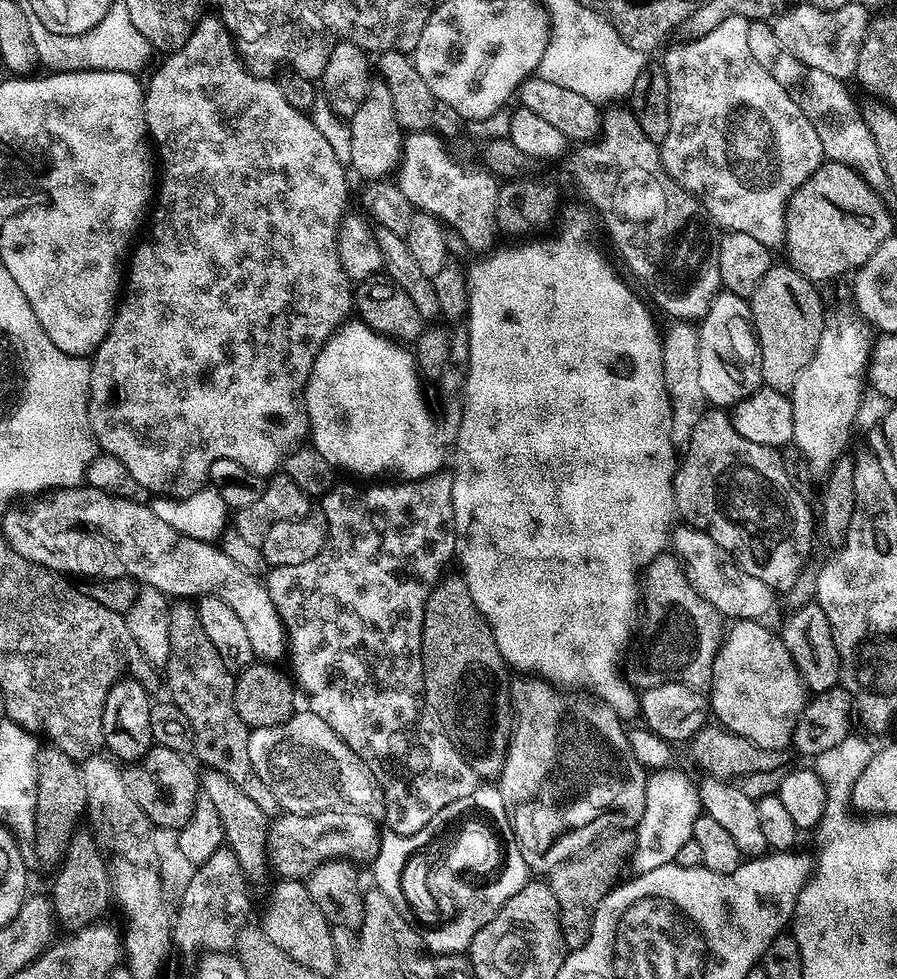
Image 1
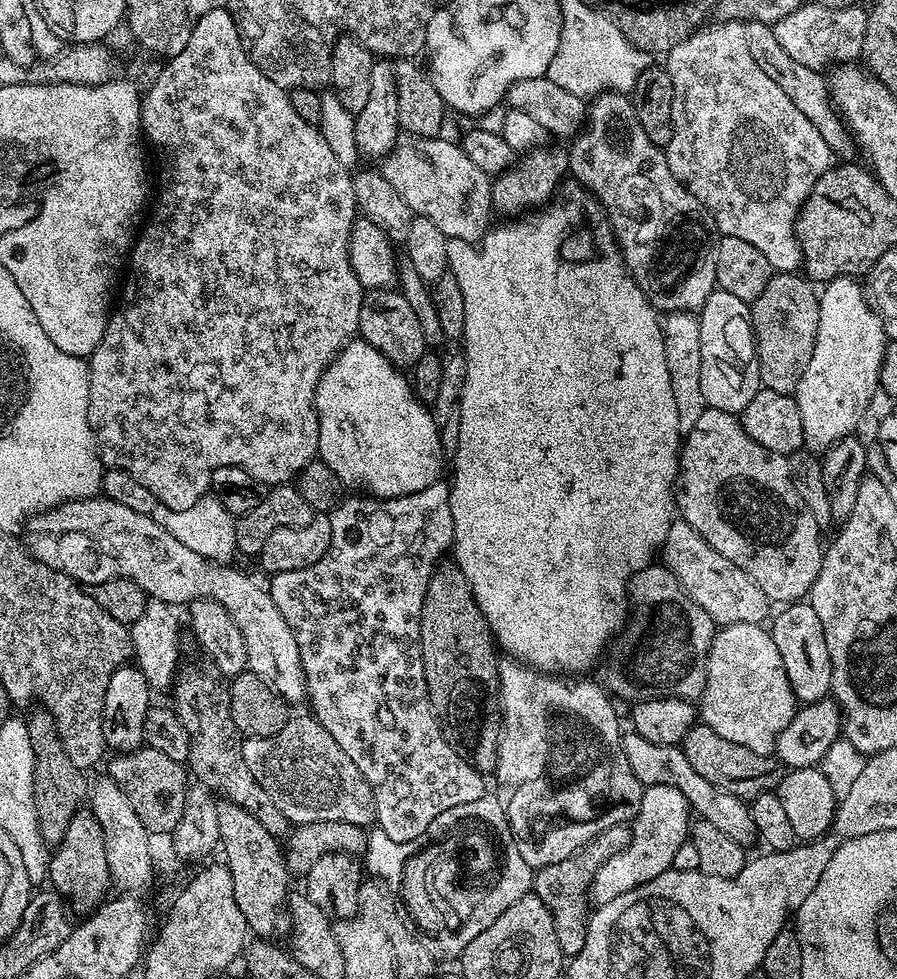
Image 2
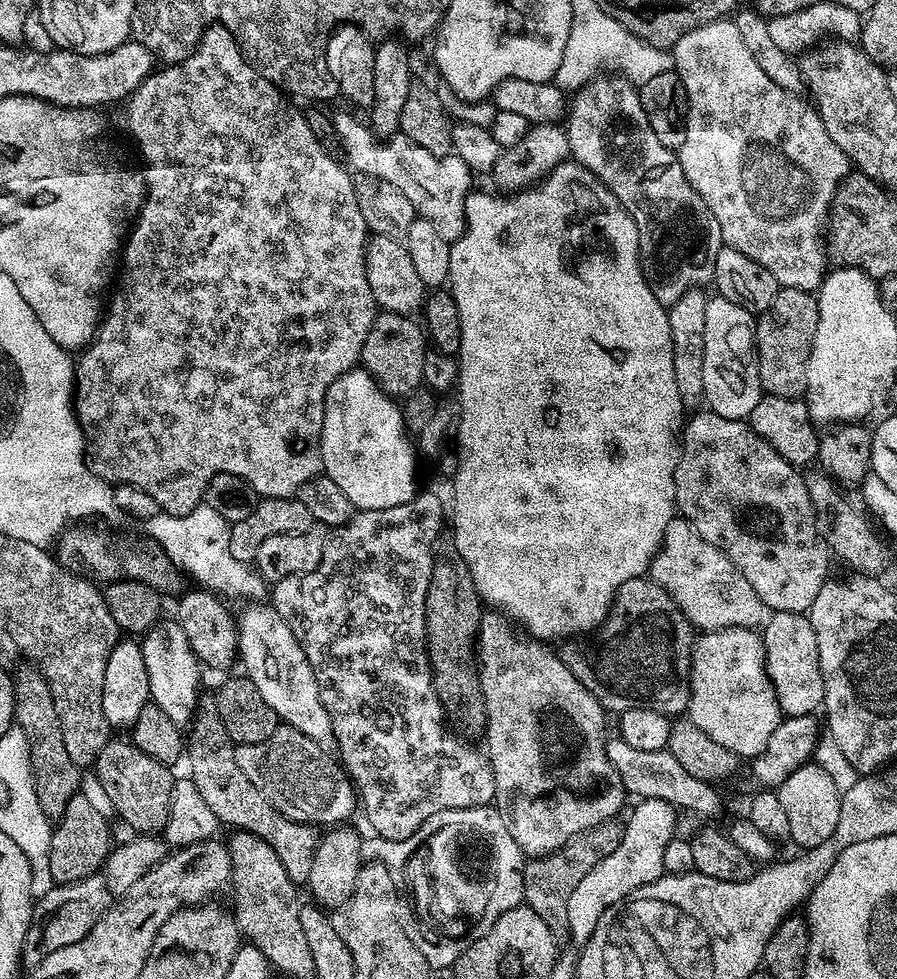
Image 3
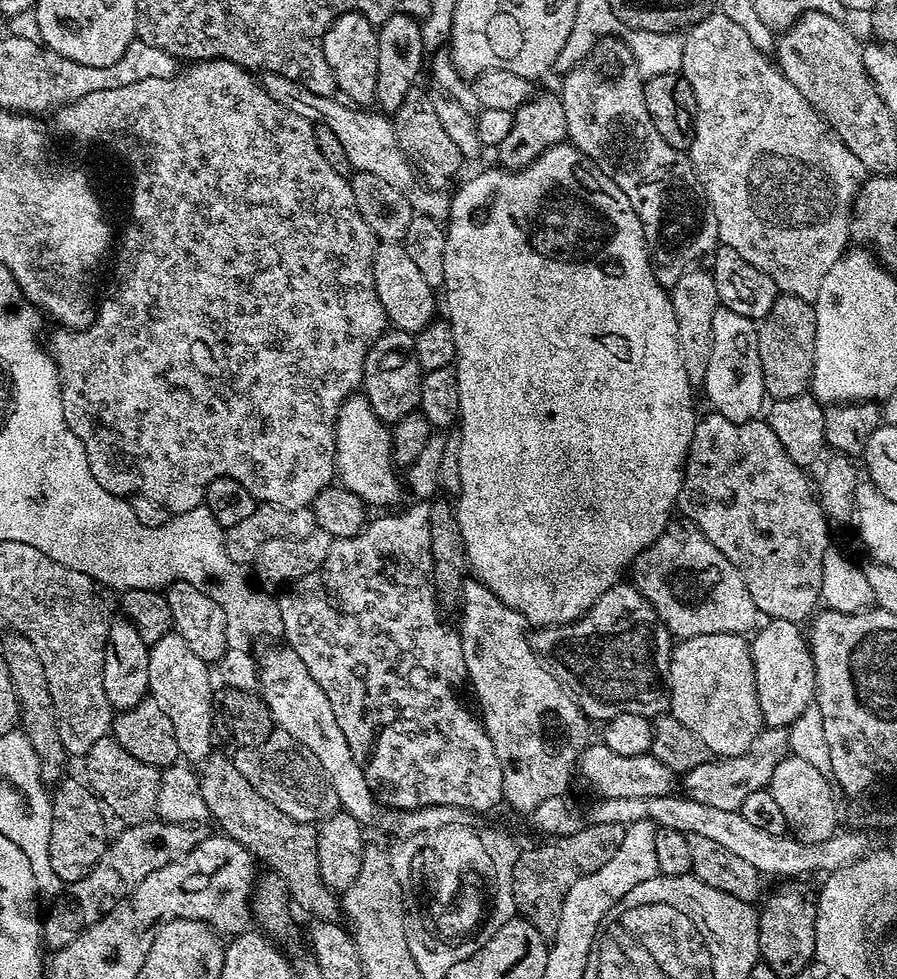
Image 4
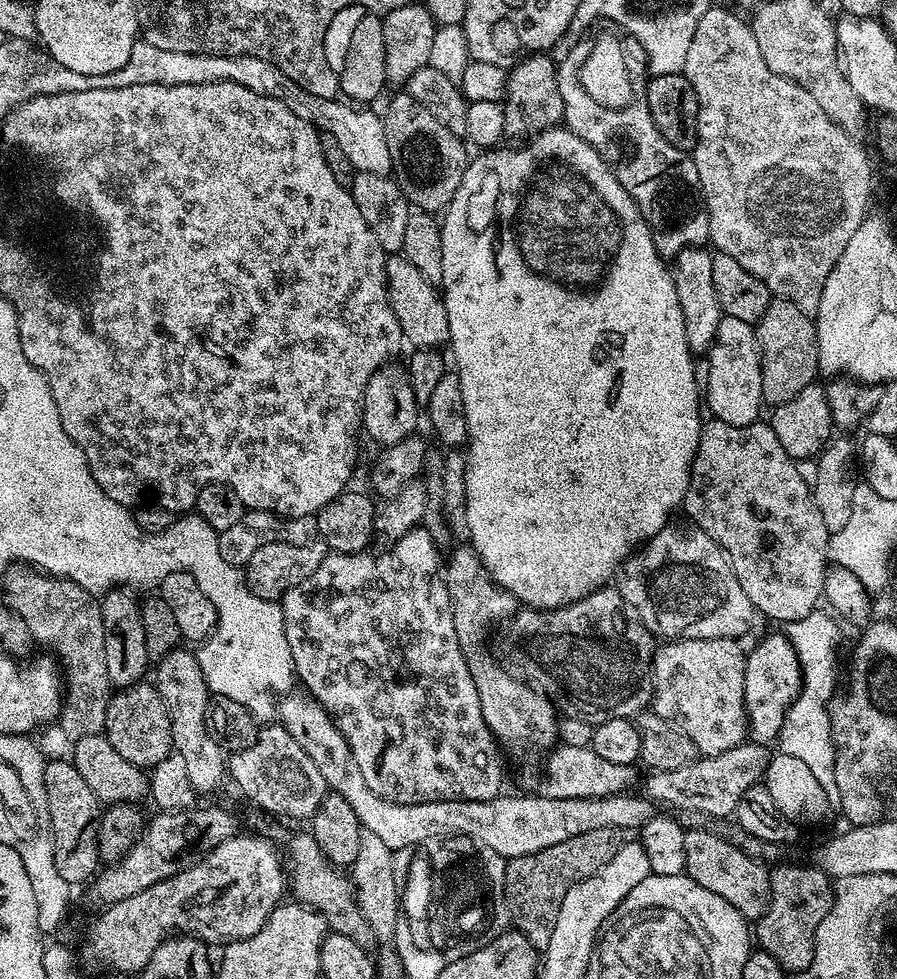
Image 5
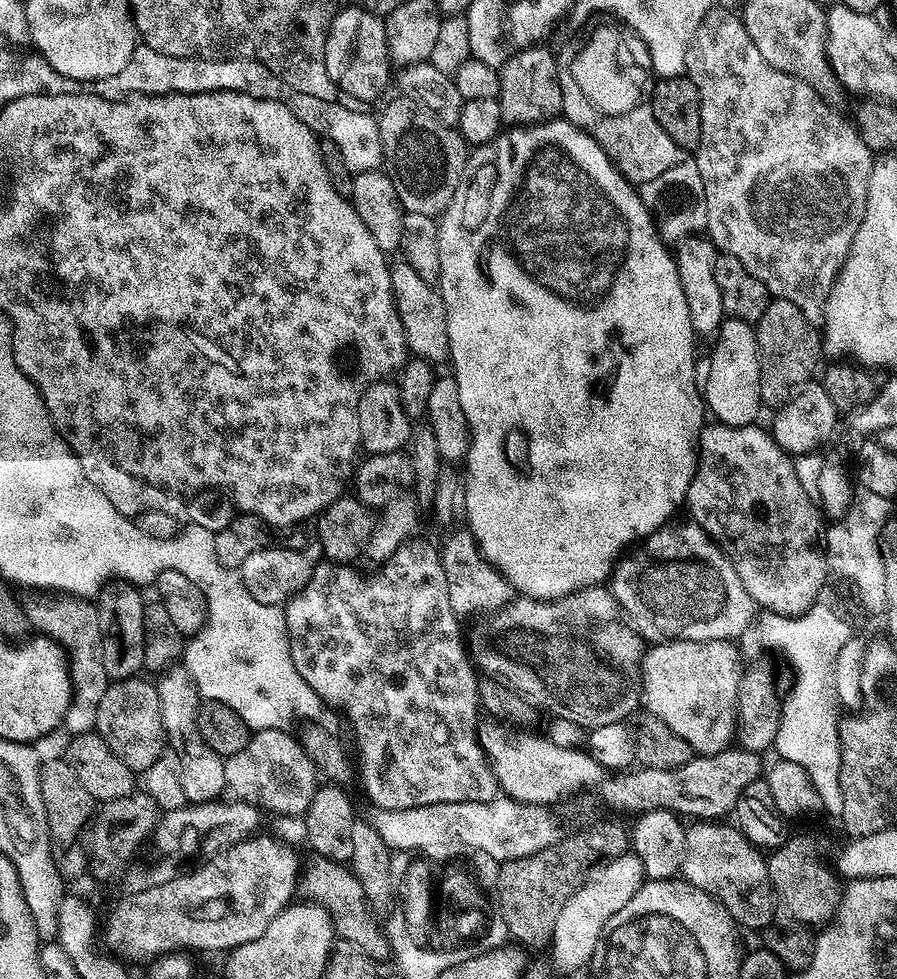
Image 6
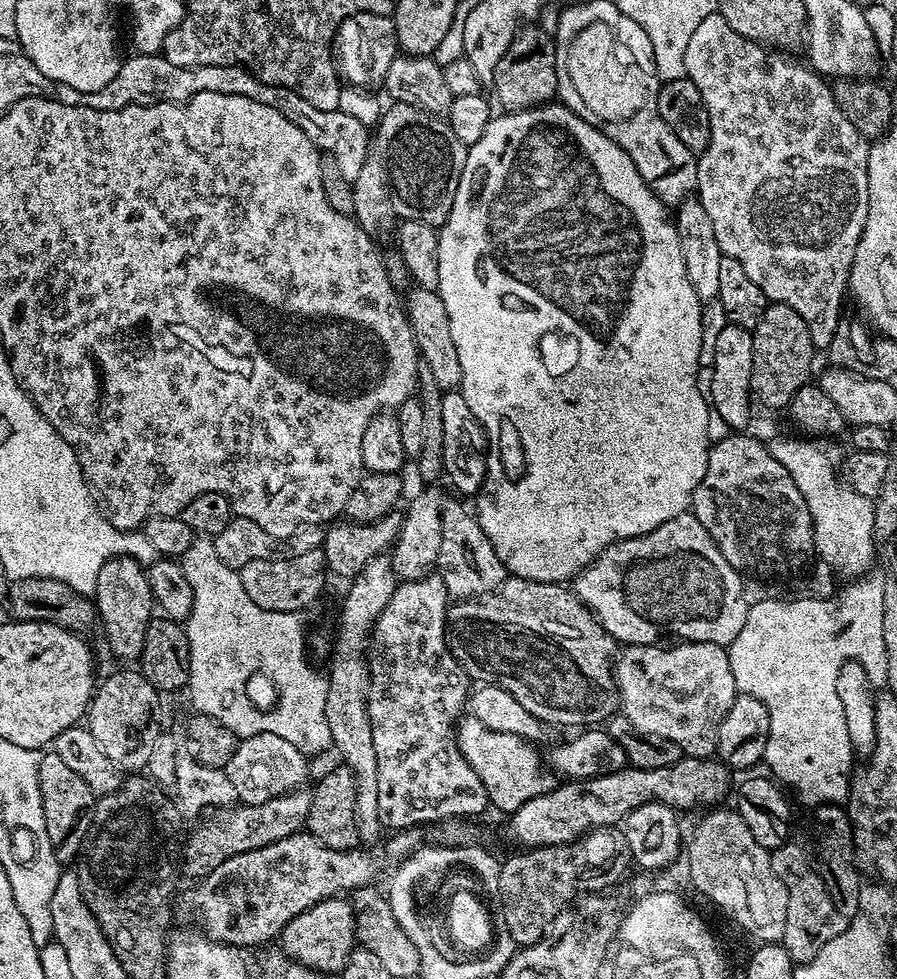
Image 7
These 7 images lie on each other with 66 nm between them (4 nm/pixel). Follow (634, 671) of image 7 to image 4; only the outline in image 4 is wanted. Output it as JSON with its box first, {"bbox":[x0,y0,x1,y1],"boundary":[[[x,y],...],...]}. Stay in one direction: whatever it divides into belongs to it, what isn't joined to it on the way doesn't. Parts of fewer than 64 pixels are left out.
{"bbox":[666,633,765,758],"boundary":[[[738,633],[698,634],[680,640],[666,664],[668,707],[686,730],[698,734],[716,758],[731,758],[750,750],[765,727],[754,682],[749,641]]]}

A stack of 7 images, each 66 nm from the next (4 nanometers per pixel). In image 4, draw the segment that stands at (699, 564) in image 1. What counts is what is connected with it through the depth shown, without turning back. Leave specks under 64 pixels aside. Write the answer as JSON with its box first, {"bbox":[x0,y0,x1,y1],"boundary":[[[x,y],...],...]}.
{"bbox":[630,519,766,640],"boundary":[[[673,519],[649,548],[636,557],[630,569],[631,583],[654,606],[660,621],[673,637],[685,640],[698,634],[738,633],[747,635],[766,623],[746,588],[745,579],[732,562],[698,530],[691,520]]]}

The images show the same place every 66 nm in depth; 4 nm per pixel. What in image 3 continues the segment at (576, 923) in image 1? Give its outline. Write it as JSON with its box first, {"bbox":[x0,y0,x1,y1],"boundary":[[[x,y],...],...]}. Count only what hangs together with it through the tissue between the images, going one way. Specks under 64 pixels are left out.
{"bbox":[523,819,624,938],"boundary":[[[619,819],[607,820],[582,834],[570,837],[558,850],[529,859],[523,865],[523,903],[534,910],[538,918],[546,922],[546,926],[550,926],[557,938],[568,936],[568,899],[574,886],[578,886],[578,882],[582,882],[582,878],[586,878],[586,874],[590,874],[590,870],[594,870],[594,866],[598,866],[606,854],[614,854],[618,842],[622,842],[623,833],[624,824]]]}

